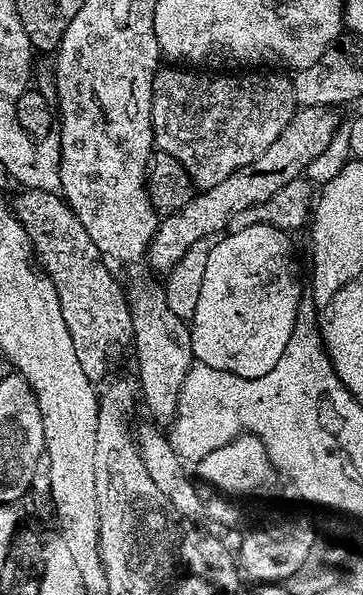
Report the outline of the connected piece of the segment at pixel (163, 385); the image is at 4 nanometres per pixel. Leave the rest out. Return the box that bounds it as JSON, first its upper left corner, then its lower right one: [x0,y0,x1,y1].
[127,276,193,426]

